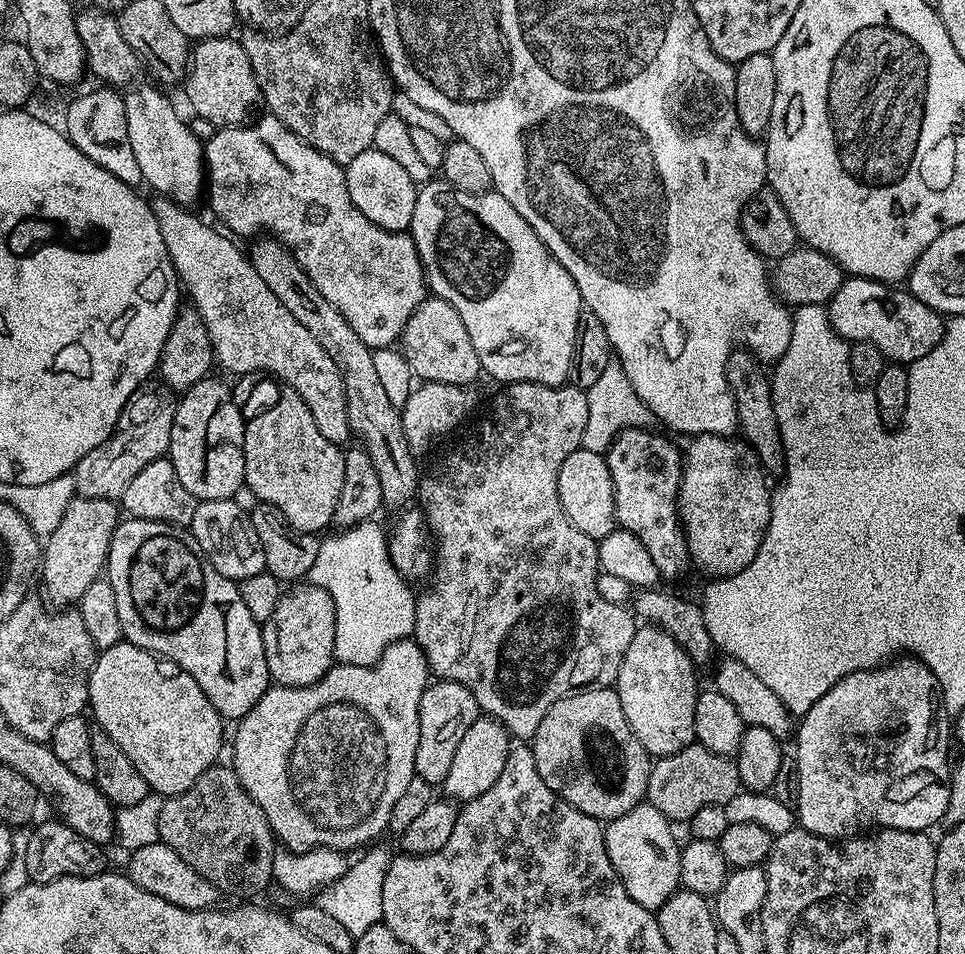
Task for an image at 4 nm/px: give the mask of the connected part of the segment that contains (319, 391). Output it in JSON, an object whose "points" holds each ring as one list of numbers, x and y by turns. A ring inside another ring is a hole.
{"points":[[157,195,155,199,151,201,152,213,158,222,158,230,162,230,162,242,166,242,166,250,187,299,188,296,192,299,189,300,191,307,195,308,210,334,215,363,233,372,236,378,252,376,256,372,273,372,284,386,299,394,302,402,306,402,306,410,314,414,314,422,324,437,330,438,330,442,335,444,347,445,350,433,346,418,346,390,342,386,342,374,338,366,334,366,334,358,330,358,330,354,326,354,322,345,308,333,306,326,302,326,302,322,298,322,298,318,294,318,294,314,290,314,290,310,286,310,286,306,274,298,270,286,258,278,258,270,254,270,248,261,245,249,240,249,236,245,239,243,231,235,225,234,219,227,211,228,206,221,199,220,192,210,185,210,167,196]]}

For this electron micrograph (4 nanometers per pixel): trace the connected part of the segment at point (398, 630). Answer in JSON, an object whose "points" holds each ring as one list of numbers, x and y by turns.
{"points":[[375,519,364,520,352,528,333,531,333,536,325,535,320,542,318,558,314,558,314,566,307,575,311,583,326,589,334,602,332,655,339,663,350,666,377,664,391,644,409,639,414,633,417,593,411,592,408,589,411,588,409,583,401,578,398,570,394,570,388,554,388,538,385,529,380,529,376,523]]}

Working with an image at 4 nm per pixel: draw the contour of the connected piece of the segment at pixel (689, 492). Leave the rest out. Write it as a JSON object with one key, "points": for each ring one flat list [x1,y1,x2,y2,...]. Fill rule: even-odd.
{"points":[[706,434,689,444,688,453,682,456,680,490,676,494,688,555,708,578,733,576,754,562,754,554,762,546,770,522,770,484,768,488,760,459,743,439]]}

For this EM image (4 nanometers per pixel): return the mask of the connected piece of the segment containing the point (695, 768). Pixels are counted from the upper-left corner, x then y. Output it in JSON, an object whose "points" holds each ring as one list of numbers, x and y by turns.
{"points":[[693,742,669,756,661,756,655,761,648,779,647,803,653,804,666,819,686,822,702,810,702,806,725,804,742,791,740,775,735,759,719,756]]}

